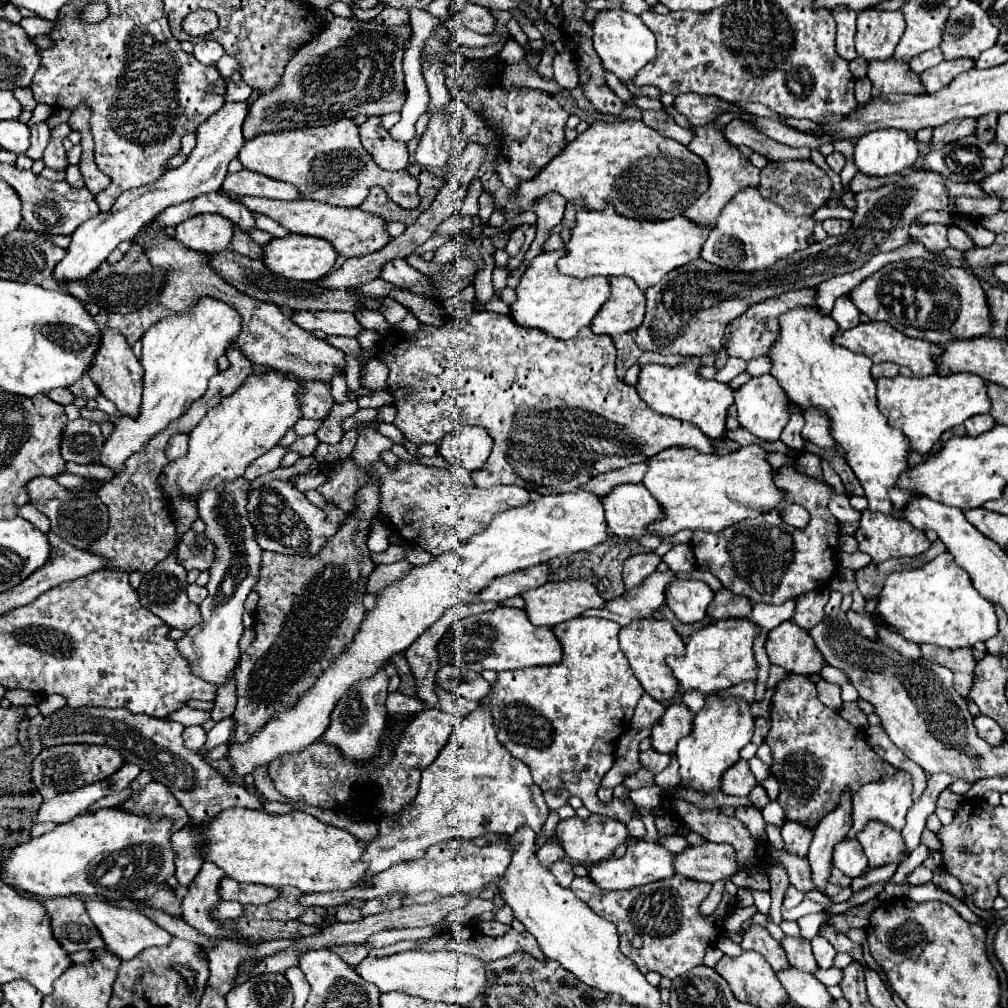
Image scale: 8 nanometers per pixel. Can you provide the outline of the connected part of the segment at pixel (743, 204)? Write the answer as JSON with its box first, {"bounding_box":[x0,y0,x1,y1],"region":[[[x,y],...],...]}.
{"bounding_box":[700,189,855,271],"region":[[[746,189],[736,193],[736,197],[724,207],[724,211],[718,217],[716,229],[712,231],[712,237],[704,243],[704,249],[700,257],[716,267],[728,269],[728,271],[760,271],[766,267],[774,267],[778,261],[786,259],[788,255],[802,251],[808,247],[808,239],[812,237],[812,229],[817,222],[823,222],[826,218],[852,220],[855,211],[845,207],[821,207],[812,217],[796,217],[788,211],[784,211],[780,205],[772,203],[770,199],[762,197],[758,189]]]}

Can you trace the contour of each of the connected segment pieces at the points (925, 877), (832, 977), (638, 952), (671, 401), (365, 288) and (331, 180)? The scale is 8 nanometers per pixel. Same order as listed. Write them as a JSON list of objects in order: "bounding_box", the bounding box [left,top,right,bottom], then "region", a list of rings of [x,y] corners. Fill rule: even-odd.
[{"bounding_box":[906,865,932,885],"region":[[[924,865],[916,867],[916,869],[906,877],[906,881],[908,881],[908,883],[912,883],[912,885],[922,885],[922,883],[928,883],[930,879],[932,879],[932,871],[930,871],[930,869],[926,869]]]},{"bounding_box":[816,967,842,987],"region":[[[832,967],[832,969],[828,969],[828,971],[822,969],[822,971],[816,975],[816,979],[822,981],[826,987],[832,987],[832,985],[838,985],[838,983],[842,981],[842,971],[836,969],[836,967]]]},{"bounding_box":[570,875,736,979],"region":[[[682,875],[668,877],[664,881],[654,881],[652,885],[642,885],[626,891],[604,891],[590,877],[574,879],[570,889],[578,899],[582,899],[594,913],[608,919],[618,927],[622,953],[636,961],[642,973],[658,971],[662,977],[676,979],[678,975],[702,965],[708,947],[716,945],[722,935],[724,919],[736,909],[736,897],[730,893],[722,895],[718,909],[712,915],[700,913],[700,903],[710,895],[712,885],[700,883]],[[634,937],[642,939],[642,947],[632,947]]]},{"bounding_box":[636,361,734,439],"region":[[[688,361],[674,367],[668,365],[644,365],[636,385],[640,397],[660,415],[670,415],[682,421],[690,421],[702,429],[704,435],[720,439],[726,433],[726,411],[734,403],[734,389],[728,383],[716,379],[704,379],[698,375],[698,363]]]},{"bounding_box":[358,279,394,297],"region":[[[376,279],[376,281],[370,281],[370,283],[366,283],[366,285],[360,285],[360,287],[358,287],[358,291],[362,291],[364,295],[386,297],[386,295],[388,295],[388,291],[390,291],[392,287],[394,287],[394,285],[388,285],[386,281],[382,281],[382,279]]]},{"bounding_box":[238,119,420,209],"region":[[[340,119],[326,127],[264,133],[244,143],[238,159],[250,171],[292,183],[302,199],[306,197],[340,207],[360,207],[372,187],[382,187],[388,197],[402,209],[414,209],[420,203],[420,197],[416,193],[418,179],[406,169],[380,169],[372,155],[368,155],[362,147],[358,137],[358,125],[352,119]]]}]

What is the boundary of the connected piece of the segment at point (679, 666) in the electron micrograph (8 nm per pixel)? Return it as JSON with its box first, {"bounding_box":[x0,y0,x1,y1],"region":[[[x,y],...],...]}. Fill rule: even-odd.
{"bounding_box":[668,619,760,695],"region":[[[724,619],[696,631],[684,657],[668,657],[668,665],[674,669],[682,689],[700,689],[706,695],[728,689],[742,681],[756,681],[758,663],[754,661],[754,641],[760,635],[760,627],[750,619]]]}

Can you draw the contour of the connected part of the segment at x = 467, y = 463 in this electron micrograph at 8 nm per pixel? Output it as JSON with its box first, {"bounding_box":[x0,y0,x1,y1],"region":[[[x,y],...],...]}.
{"bounding_box":[438,425,494,471],"region":[[[466,425],[450,435],[446,435],[438,447],[438,453],[456,467],[464,467],[468,471],[482,469],[492,453],[494,441],[484,427]]]}

